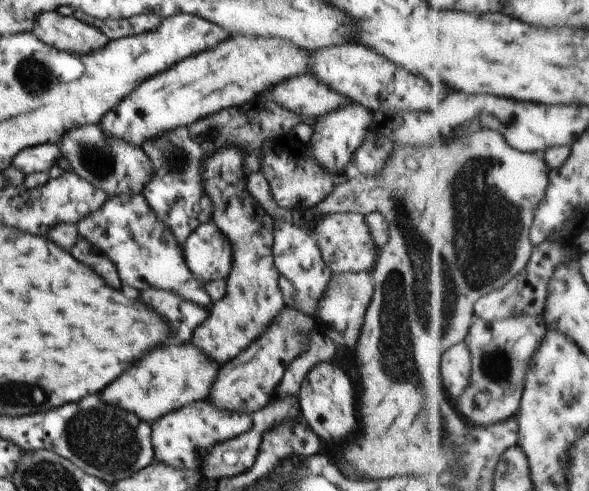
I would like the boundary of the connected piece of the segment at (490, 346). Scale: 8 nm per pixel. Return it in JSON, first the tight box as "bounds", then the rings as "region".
{"bounds":[455,315,550,426],"region":[[[517,315],[502,321],[486,322],[476,317],[476,322],[465,341],[472,352],[474,375],[471,387],[455,404],[460,412],[474,424],[490,426],[510,420],[523,407],[523,397],[527,389],[527,377],[532,360],[548,335],[550,326],[544,315]]]}

